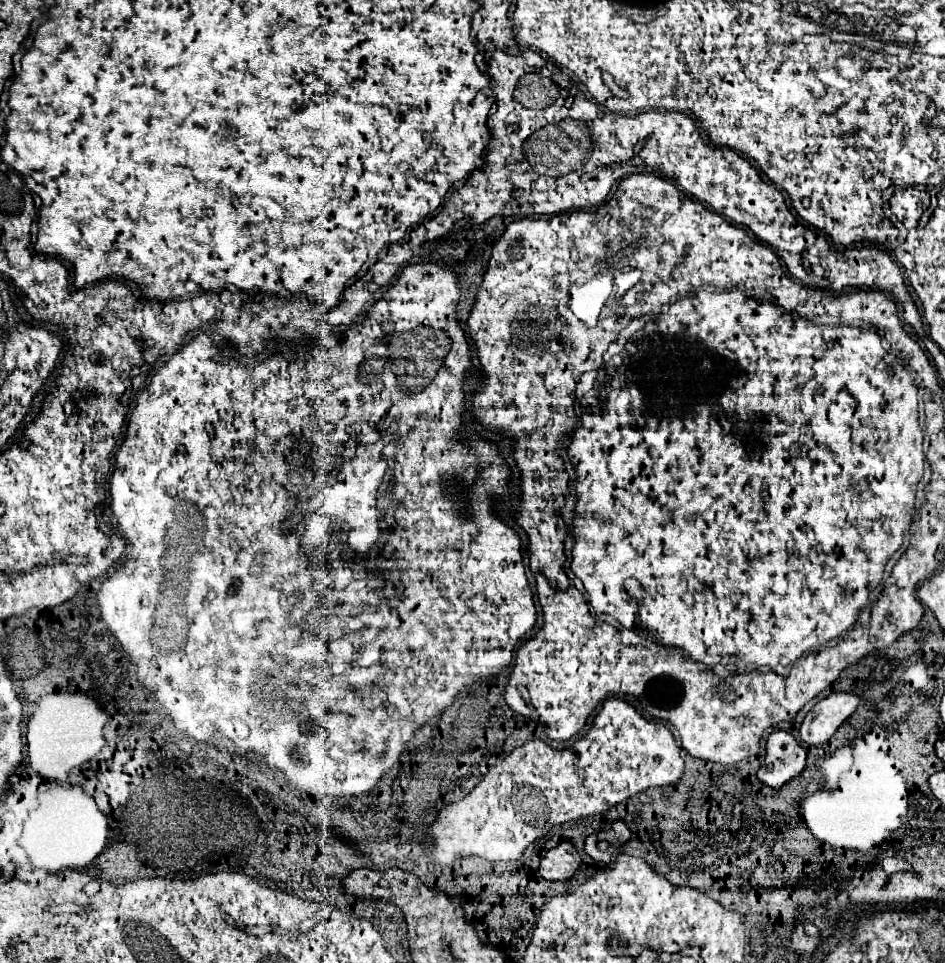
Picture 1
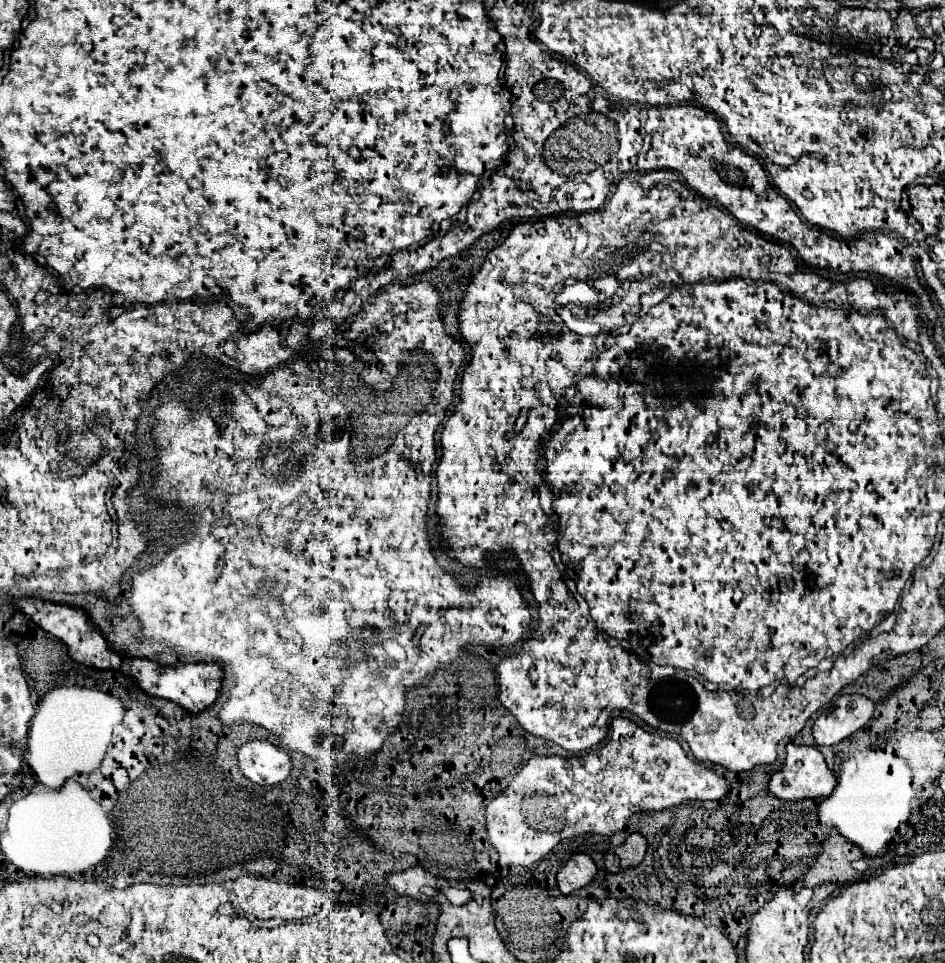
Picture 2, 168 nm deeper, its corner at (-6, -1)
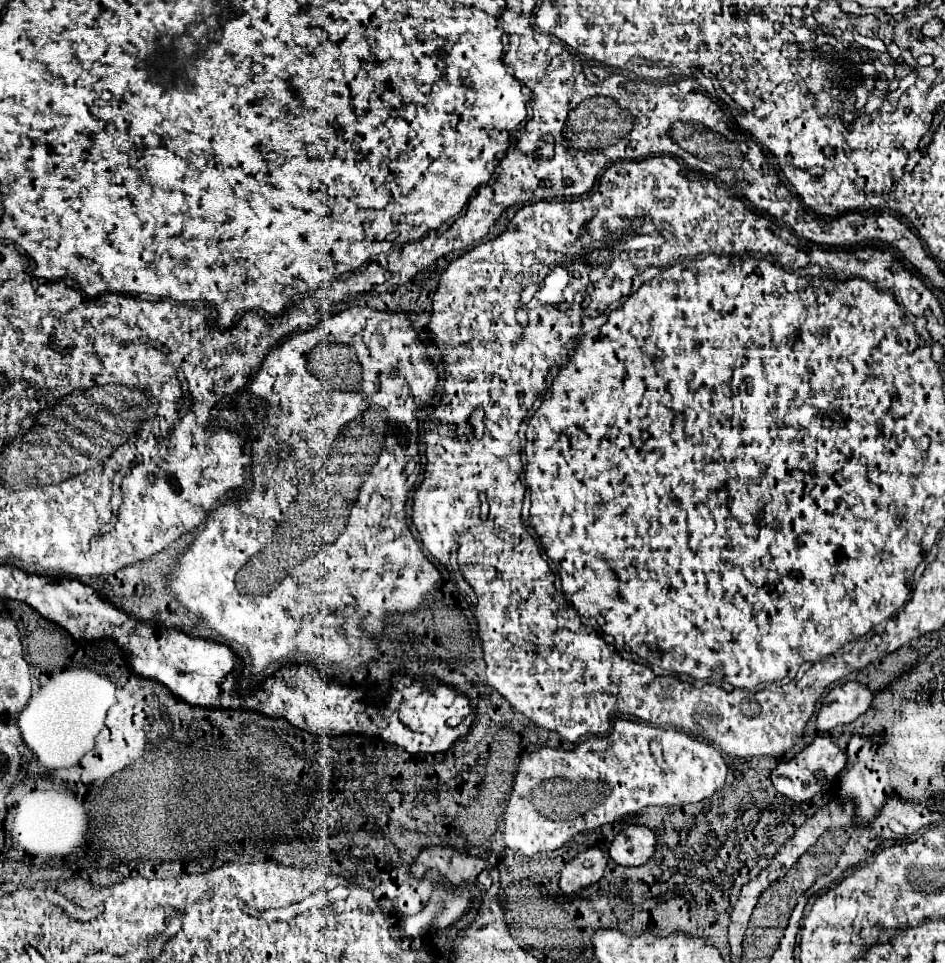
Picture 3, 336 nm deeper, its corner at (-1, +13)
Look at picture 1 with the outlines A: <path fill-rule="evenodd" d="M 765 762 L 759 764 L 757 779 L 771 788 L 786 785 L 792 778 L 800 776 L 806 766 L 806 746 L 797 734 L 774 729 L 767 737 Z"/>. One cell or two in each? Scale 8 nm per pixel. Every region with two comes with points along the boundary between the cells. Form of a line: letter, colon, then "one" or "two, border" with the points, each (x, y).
A: one

